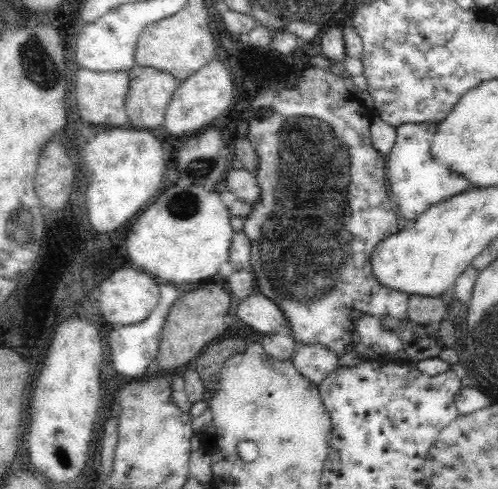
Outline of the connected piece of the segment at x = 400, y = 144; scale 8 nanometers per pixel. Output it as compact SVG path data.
M424 122L419 124L404 124L396 127L397 138L386 157L386 176L391 201L394 210L402 218L416 220L428 208L452 199L456 194L462 194L471 187L469 182L447 166L438 164L432 156L432 142L438 130L438 123Z

